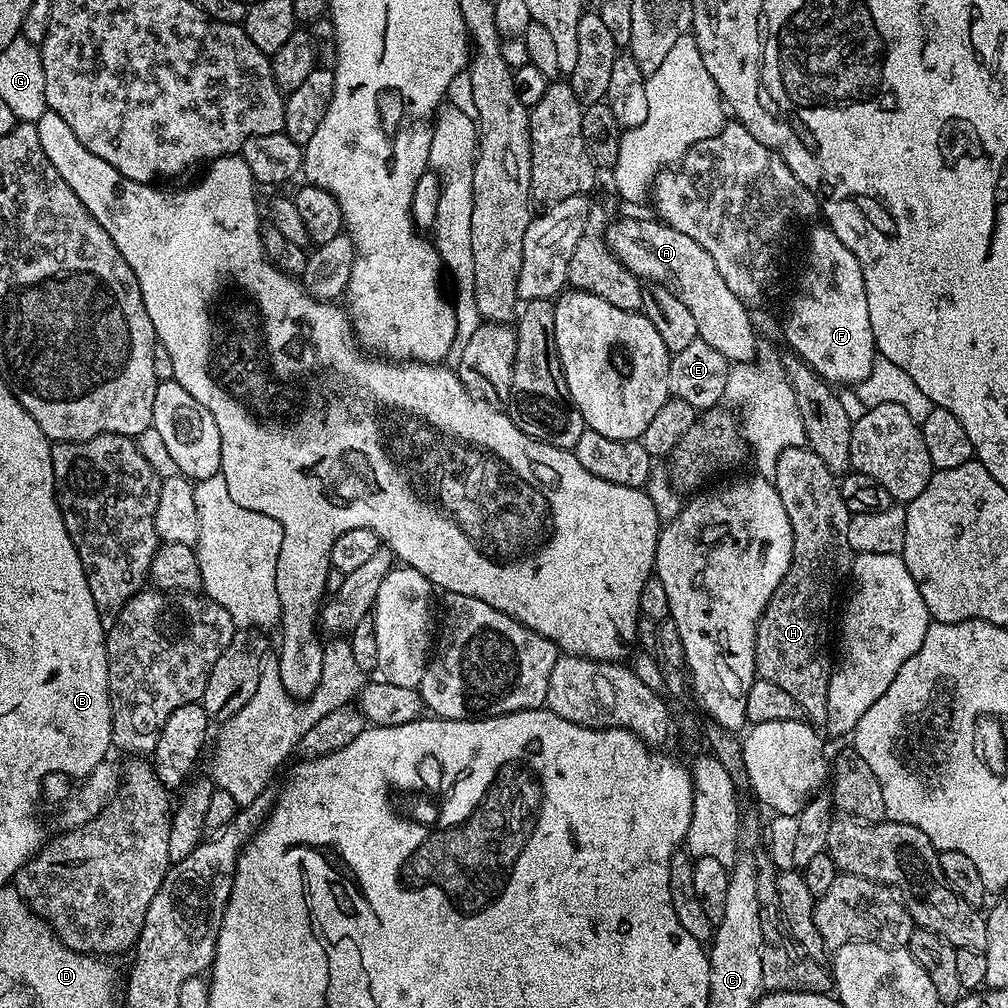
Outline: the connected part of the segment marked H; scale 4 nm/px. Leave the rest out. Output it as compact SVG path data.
M807 446L782 450L777 460L777 472L774 483L778 490L778 498L782 498L782 507L786 510L786 518L790 518L792 557L790 558L790 566L782 578L782 582L778 582L778 590L774 590L770 602L766 602L766 610L762 610L762 618L756 627L756 637L754 638L756 676L766 682L774 682L774 686L782 686L782 690L786 690L786 694L790 694L790 698L794 698L794 702L798 702L798 706L802 706L805 717L807 717L813 725L820 726L826 721L826 694L830 686L830 674L834 667L833 657L831 655L828 657L828 615L831 614L832 603L836 600L836 587L839 586L840 579L842 579L843 576L845 579L845 577L851 573L854 559L854 553L850 546L850 538L846 538L846 530L850 526L850 513L846 502L842 502L837 473L830 471L826 466L826 462L822 462L822 458L818 458L818 454L814 454L811 448Z

